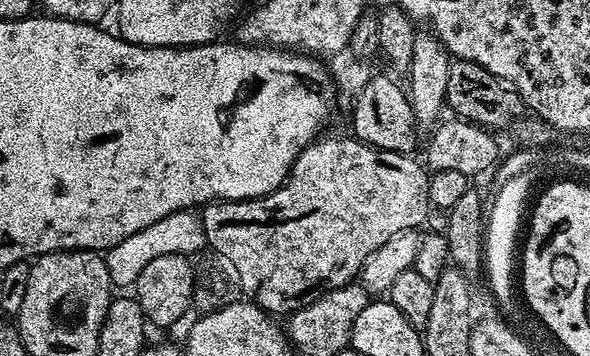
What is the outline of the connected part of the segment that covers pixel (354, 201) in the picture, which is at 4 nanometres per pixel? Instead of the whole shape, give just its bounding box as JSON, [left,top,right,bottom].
[202,135,430,317]

